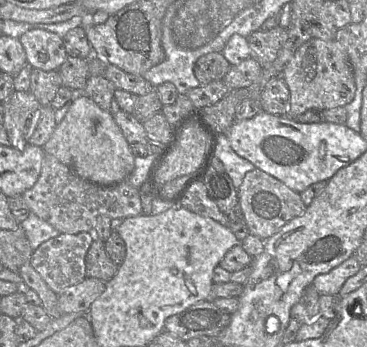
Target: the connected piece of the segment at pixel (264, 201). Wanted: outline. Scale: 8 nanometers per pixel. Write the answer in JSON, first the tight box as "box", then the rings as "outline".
{"box":[238,168,306,240],"outline":[[[258,168],[246,173],[238,189],[238,202],[249,234],[262,240],[277,233],[286,223],[302,215],[306,209],[300,193]]]}

